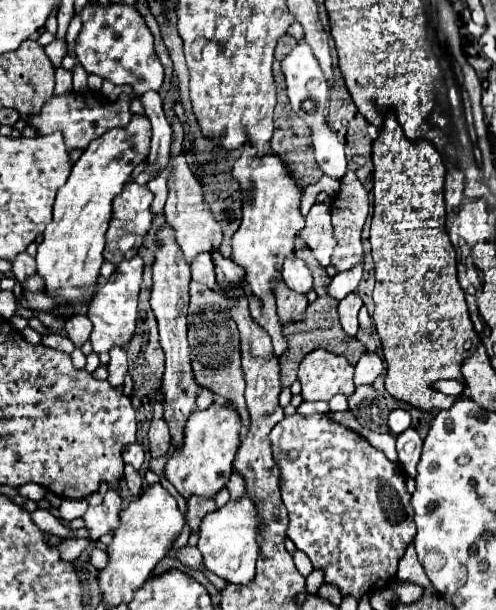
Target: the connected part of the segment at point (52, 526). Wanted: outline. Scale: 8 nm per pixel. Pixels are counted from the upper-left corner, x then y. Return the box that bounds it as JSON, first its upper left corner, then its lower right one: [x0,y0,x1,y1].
[32,509,88,538]

